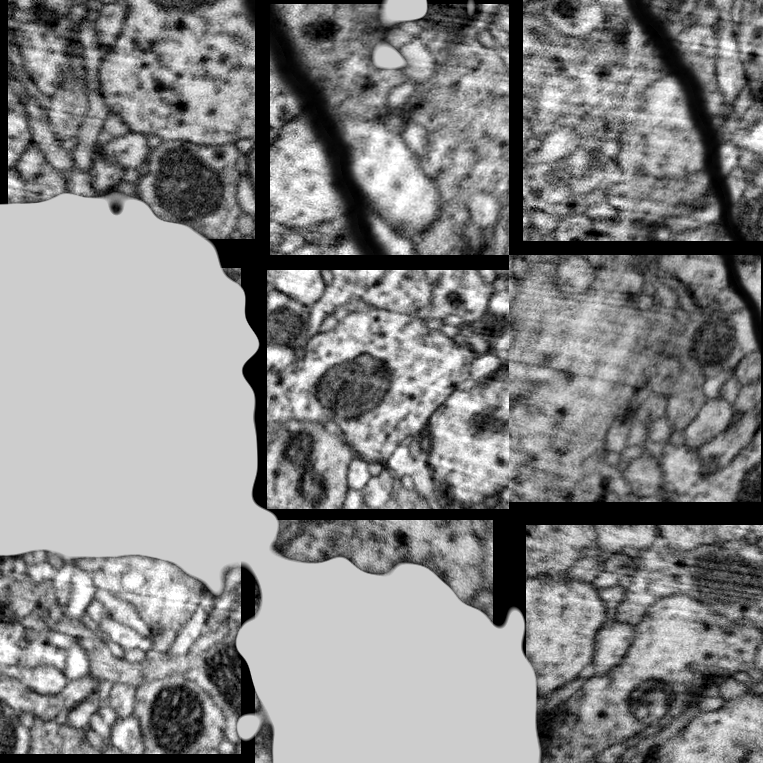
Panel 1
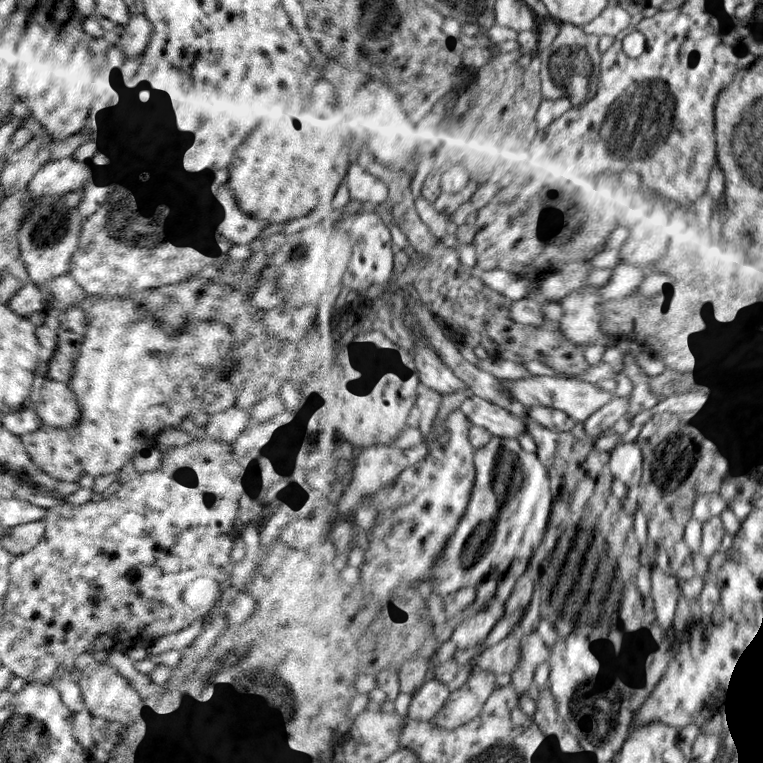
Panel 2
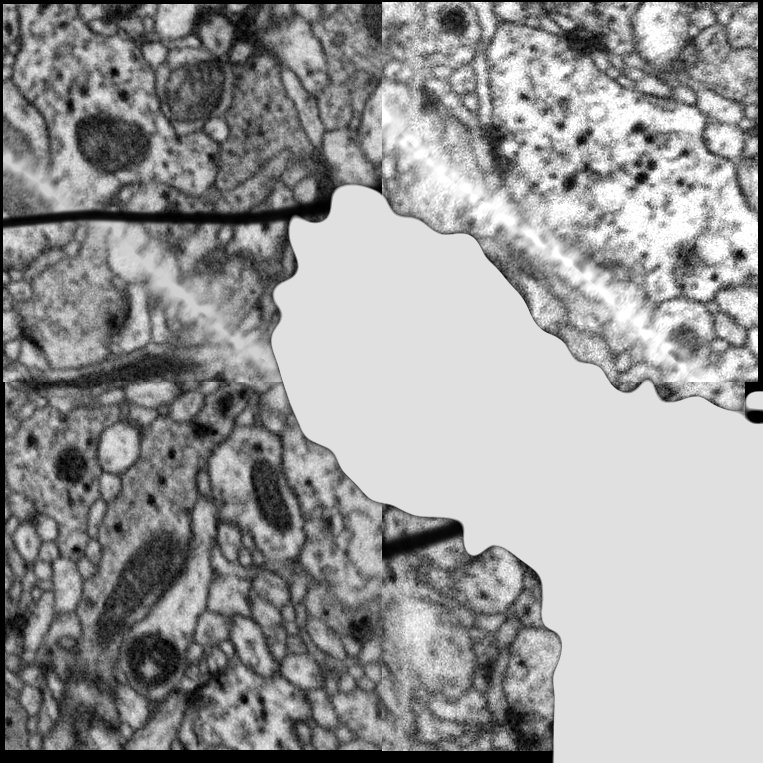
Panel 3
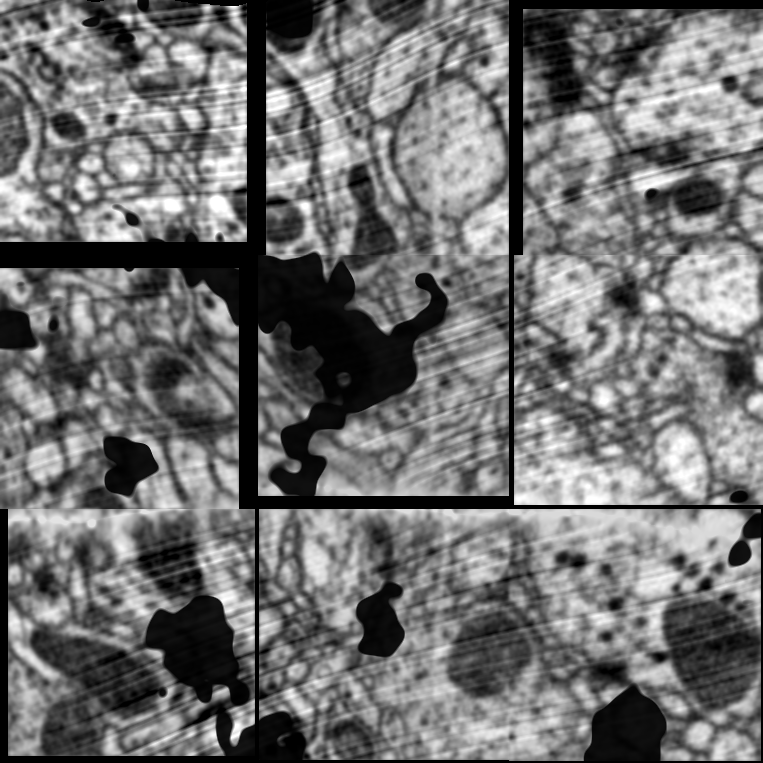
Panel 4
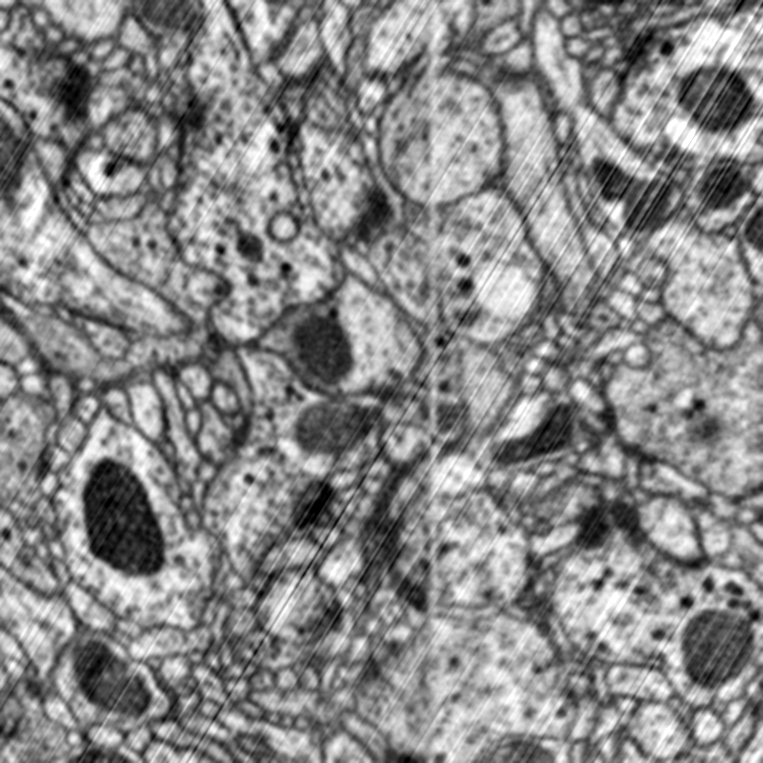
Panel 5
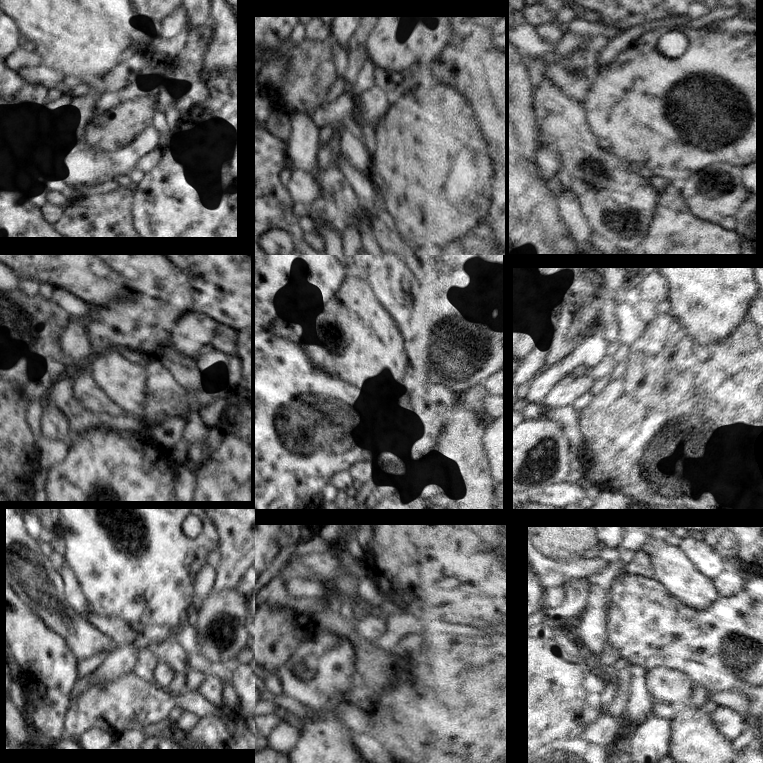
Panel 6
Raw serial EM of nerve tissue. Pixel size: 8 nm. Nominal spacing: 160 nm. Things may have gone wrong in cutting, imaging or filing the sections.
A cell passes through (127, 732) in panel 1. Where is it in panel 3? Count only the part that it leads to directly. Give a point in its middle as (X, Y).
(120, 448)

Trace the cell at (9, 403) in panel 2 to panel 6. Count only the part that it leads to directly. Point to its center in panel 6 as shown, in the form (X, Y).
(713, 276)

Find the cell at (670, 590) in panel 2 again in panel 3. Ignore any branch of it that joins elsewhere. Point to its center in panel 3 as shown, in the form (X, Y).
(69, 584)

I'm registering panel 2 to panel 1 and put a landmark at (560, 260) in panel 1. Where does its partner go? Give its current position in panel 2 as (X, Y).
(271, 527)

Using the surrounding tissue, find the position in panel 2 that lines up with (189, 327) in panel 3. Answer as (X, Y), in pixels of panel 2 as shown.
(550, 330)

